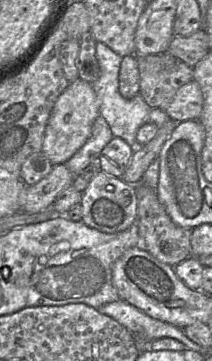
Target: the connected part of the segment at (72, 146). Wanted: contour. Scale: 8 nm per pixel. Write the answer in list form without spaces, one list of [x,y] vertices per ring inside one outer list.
[[[77,79],[58,97],[51,110],[42,142],[42,152],[53,165],[66,163],[89,139],[95,119],[100,115],[92,84]]]

